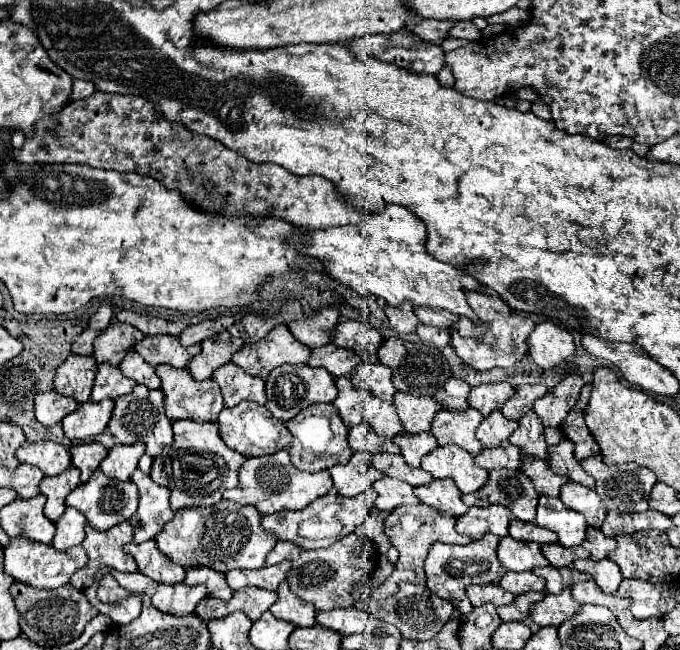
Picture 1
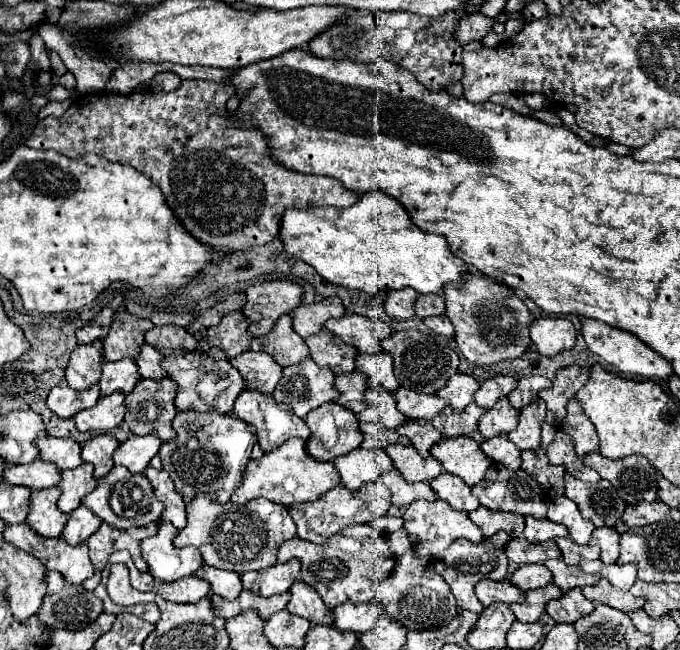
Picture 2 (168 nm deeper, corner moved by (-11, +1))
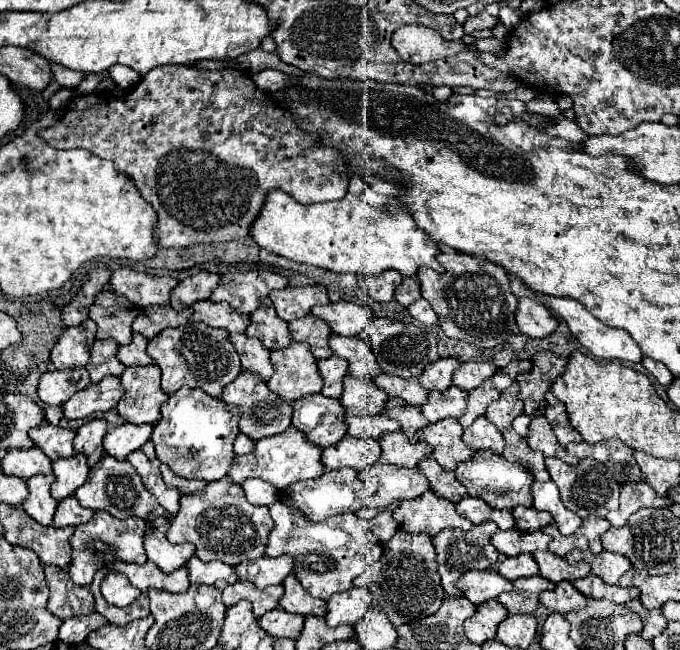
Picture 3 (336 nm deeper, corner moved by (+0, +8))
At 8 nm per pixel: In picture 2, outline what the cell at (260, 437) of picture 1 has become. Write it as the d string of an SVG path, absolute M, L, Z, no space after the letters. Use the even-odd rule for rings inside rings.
M244 390L236 402L234 402L234 410L232 410L238 418L246 420L248 424L252 424L256 428L256 438L258 438L258 444L264 452L284 444L286 440L290 438L302 438L302 440L308 440L310 436L310 430L306 426L306 422L302 418L298 418L290 406L286 404L278 404L272 396L266 396L262 392L256 392L256 390Z

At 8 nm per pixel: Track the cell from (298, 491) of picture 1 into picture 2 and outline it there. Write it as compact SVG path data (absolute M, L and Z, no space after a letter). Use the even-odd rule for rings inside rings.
M302 438L286 440L282 446L266 452L260 460L250 460L242 486L232 494L234 504L246 504L254 498L266 498L282 506L292 506L296 502L316 500L330 488L340 484L340 474L332 462L318 462L306 452L306 442Z

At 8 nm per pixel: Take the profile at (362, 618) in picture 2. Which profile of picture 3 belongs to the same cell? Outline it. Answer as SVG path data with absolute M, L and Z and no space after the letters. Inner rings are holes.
M353 587L343 593L335 593L327 599L325 621L329 627L355 625L372 605L372 595L363 587Z

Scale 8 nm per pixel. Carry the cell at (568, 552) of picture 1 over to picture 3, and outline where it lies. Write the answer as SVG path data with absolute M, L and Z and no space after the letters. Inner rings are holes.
M547 525L547 527L543 527L543 531L545 531L547 535L551 535L549 551L551 551L551 553L557 553L559 557L565 557L565 555L567 555L569 551L573 551L573 549L587 549L585 537L575 537L575 535L565 537L565 535L561 535L561 533L557 531L555 525Z

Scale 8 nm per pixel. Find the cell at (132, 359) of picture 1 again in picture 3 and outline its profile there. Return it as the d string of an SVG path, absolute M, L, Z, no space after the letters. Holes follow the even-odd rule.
M133 333L133 341L129 345L123 345L119 347L117 351L117 357L121 363L125 363L127 367L129 365L145 365L145 363L153 363L153 359L145 353L145 347L147 347L147 339L139 333Z

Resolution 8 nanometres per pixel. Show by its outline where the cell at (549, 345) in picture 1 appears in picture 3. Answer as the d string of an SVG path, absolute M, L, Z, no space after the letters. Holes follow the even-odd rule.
M527 297L519 299L515 321L517 321L517 327L521 329L521 333L527 337L533 337L533 339L551 335L559 325L555 315L551 315L551 311L543 303L539 303L535 299L527 299Z

